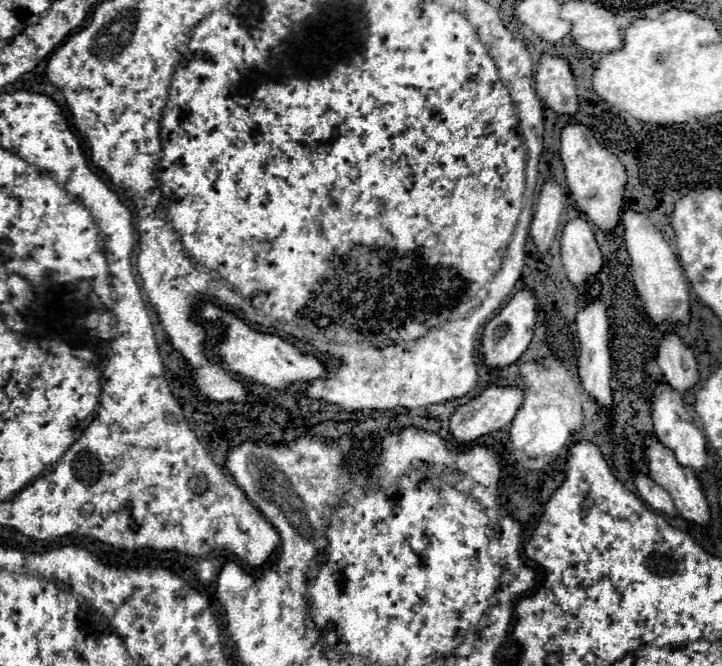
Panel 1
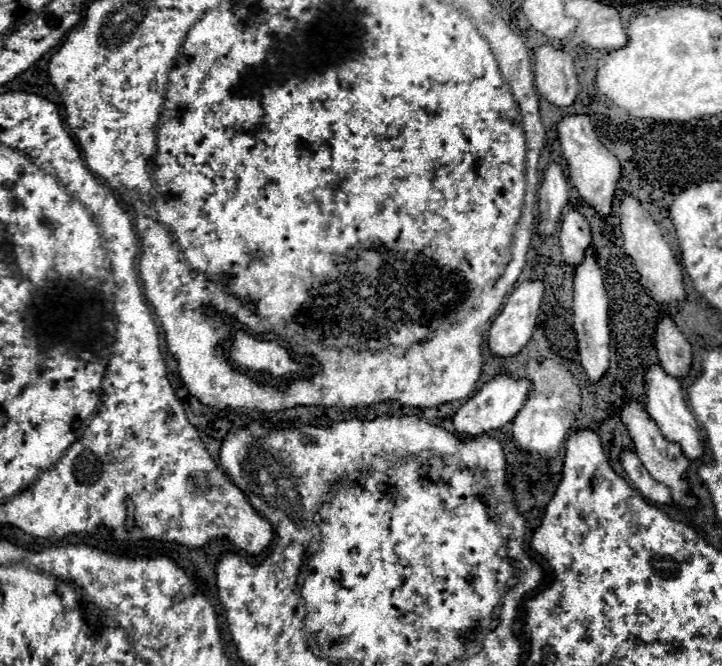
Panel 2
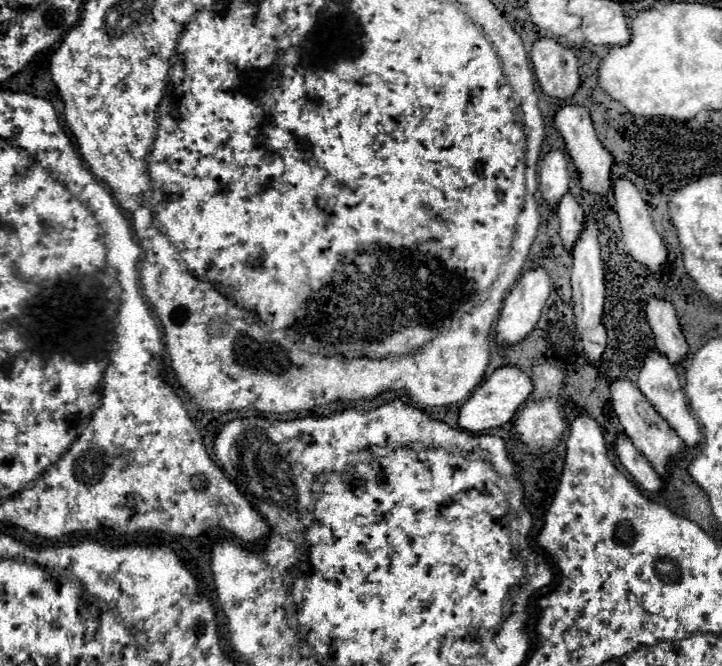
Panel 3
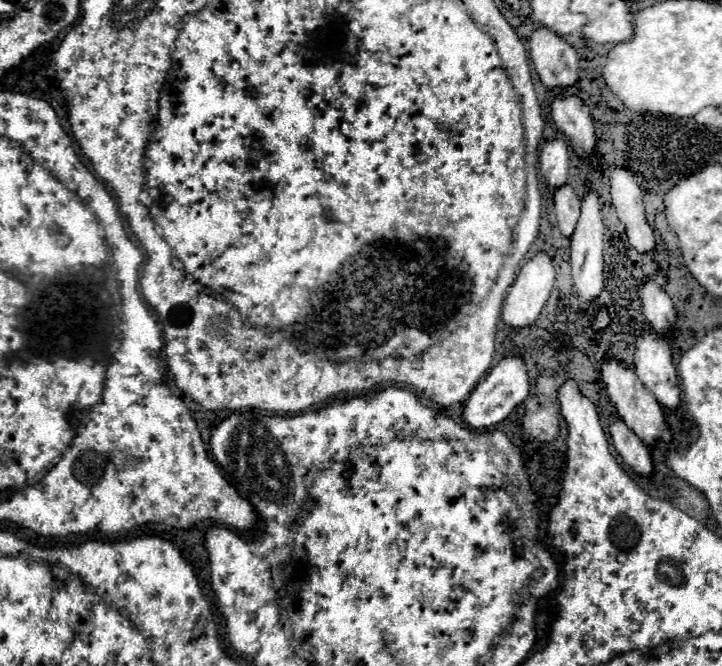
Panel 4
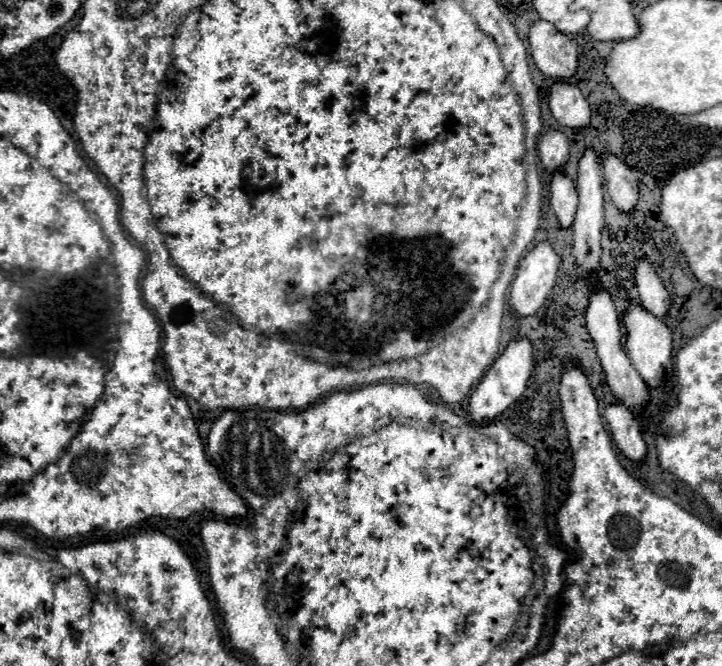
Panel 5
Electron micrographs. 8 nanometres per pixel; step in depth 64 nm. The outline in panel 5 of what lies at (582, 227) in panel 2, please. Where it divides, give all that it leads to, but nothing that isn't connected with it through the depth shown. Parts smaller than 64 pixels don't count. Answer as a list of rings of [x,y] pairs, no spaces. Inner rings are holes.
[[[556,174],[552,178],[550,206],[562,228],[570,228],[574,224],[574,216],[578,210],[578,192],[576,192],[576,184],[566,174]]]

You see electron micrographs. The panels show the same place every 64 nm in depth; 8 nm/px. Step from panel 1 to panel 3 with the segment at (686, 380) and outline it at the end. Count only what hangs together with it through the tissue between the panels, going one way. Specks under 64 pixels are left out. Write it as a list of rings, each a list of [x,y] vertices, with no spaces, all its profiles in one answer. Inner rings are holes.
[[[650,298],[646,316],[654,330],[656,348],[660,348],[660,354],[664,354],[672,366],[678,366],[688,356],[688,342],[680,330],[674,306],[662,298]]]

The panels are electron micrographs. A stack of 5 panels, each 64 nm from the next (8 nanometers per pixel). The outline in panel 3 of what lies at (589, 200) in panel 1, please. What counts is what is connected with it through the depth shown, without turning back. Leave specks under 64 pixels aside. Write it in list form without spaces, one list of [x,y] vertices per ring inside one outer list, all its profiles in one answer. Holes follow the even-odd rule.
[[[566,104],[558,110],[556,118],[554,118],[554,126],[558,130],[558,134],[564,138],[564,148],[566,154],[570,156],[574,170],[578,174],[580,180],[580,188],[584,192],[590,194],[598,194],[598,196],[606,196],[606,192],[610,190],[612,182],[610,182],[610,172],[612,172],[612,164],[614,164],[614,156],[600,144],[596,130],[592,126],[590,114],[584,106],[574,106],[574,104]]]

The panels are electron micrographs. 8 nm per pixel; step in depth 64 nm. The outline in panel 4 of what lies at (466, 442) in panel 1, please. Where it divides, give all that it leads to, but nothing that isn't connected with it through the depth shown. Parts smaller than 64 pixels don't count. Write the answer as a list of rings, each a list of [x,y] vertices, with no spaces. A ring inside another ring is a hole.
[[[508,356],[498,366],[494,366],[490,374],[470,392],[464,412],[462,412],[462,420],[468,428],[474,428],[474,430],[490,428],[506,420],[512,414],[512,410],[528,398],[528,394],[530,394],[530,382],[528,382],[528,372],[526,372],[524,362],[520,358]]]

